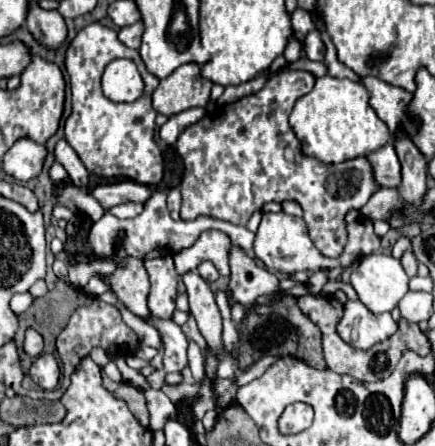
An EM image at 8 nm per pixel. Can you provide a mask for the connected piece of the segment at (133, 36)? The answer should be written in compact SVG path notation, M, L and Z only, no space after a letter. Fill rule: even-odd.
M137 21L135 25L129 25L129 27L119 29L121 43L127 45L127 47L131 47L131 49L139 49L141 37L143 37L143 21Z

